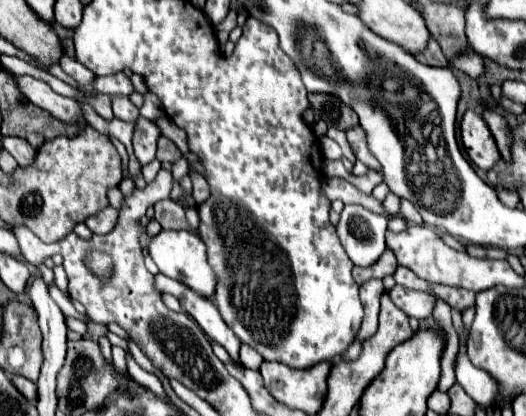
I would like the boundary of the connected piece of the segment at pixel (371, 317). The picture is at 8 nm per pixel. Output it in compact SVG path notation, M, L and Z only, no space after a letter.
M370 279L368 283L360 285L360 299L362 299L362 305L364 305L364 319L362 319L362 327L356 335L358 339L368 339L376 331L382 291L384 291L384 287L382 287L380 279Z

